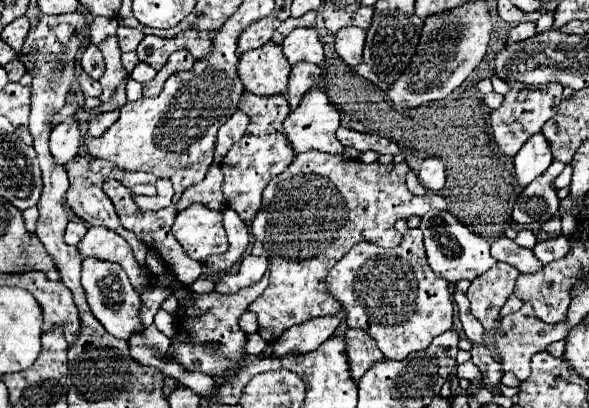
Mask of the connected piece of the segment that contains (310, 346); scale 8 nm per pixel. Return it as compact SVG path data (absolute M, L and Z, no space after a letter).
M340 309L336 315L318 317L314 321L306 321L302 325L290 327L278 341L272 343L274 357L282 357L290 351L310 353L310 351L318 349L328 337L334 335L334 331L342 319L344 319L344 311Z

